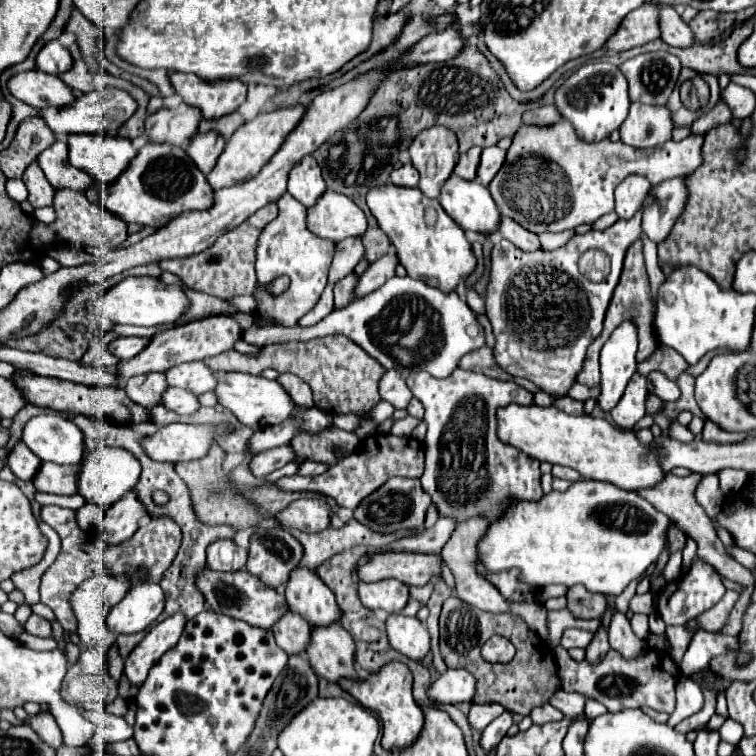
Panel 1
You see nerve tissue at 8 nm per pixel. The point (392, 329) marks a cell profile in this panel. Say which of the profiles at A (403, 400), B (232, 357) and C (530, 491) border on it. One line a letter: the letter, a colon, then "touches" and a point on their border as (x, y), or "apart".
A: touches (397, 371)
B: touches (330, 335)
C: touches (431, 374)

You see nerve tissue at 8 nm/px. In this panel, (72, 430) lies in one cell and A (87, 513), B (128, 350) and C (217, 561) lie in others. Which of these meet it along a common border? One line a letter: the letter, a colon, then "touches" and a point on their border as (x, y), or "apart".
A: apart
B: apart
C: apart

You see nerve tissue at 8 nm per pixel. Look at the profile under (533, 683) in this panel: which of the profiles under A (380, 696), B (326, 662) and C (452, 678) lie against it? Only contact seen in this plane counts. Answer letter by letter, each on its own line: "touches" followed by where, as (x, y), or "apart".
A: apart
B: apart
C: touches (471, 675)

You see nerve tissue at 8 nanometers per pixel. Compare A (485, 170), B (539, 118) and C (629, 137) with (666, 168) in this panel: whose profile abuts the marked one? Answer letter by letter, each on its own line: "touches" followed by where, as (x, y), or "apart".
A: touches (499, 168)
B: touches (541, 125)
C: touches (643, 147)

